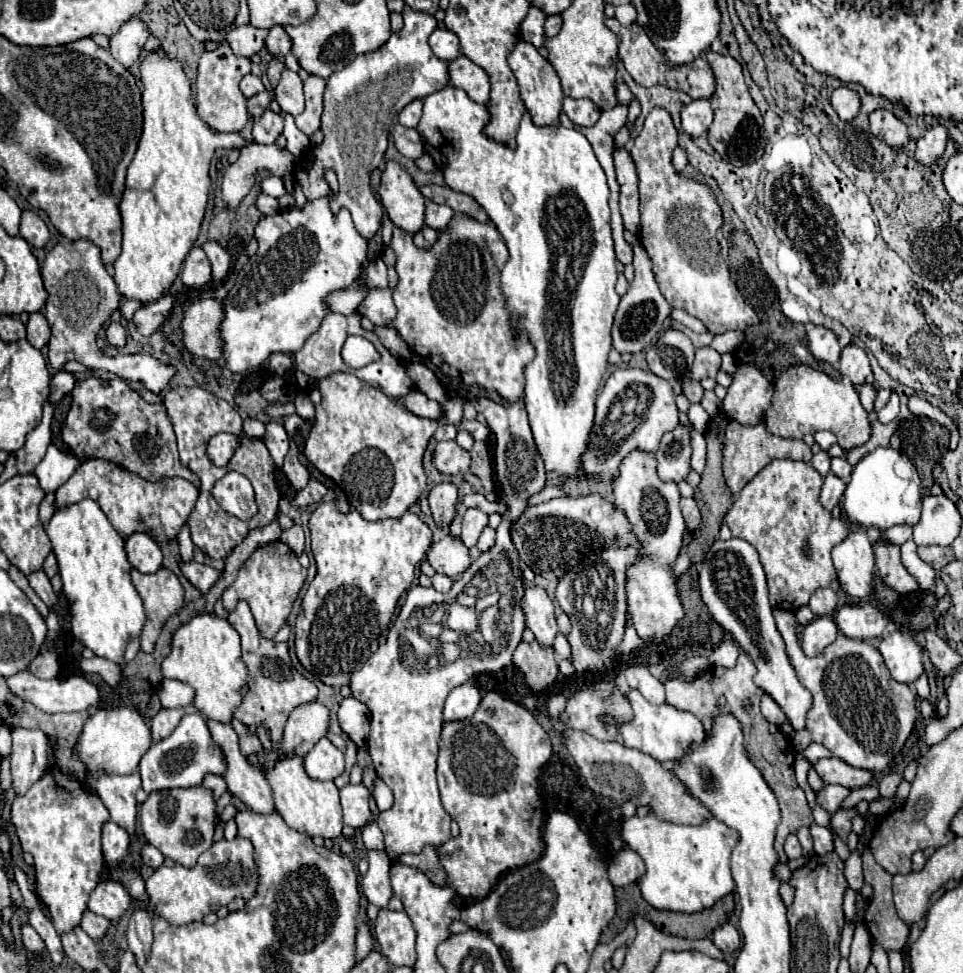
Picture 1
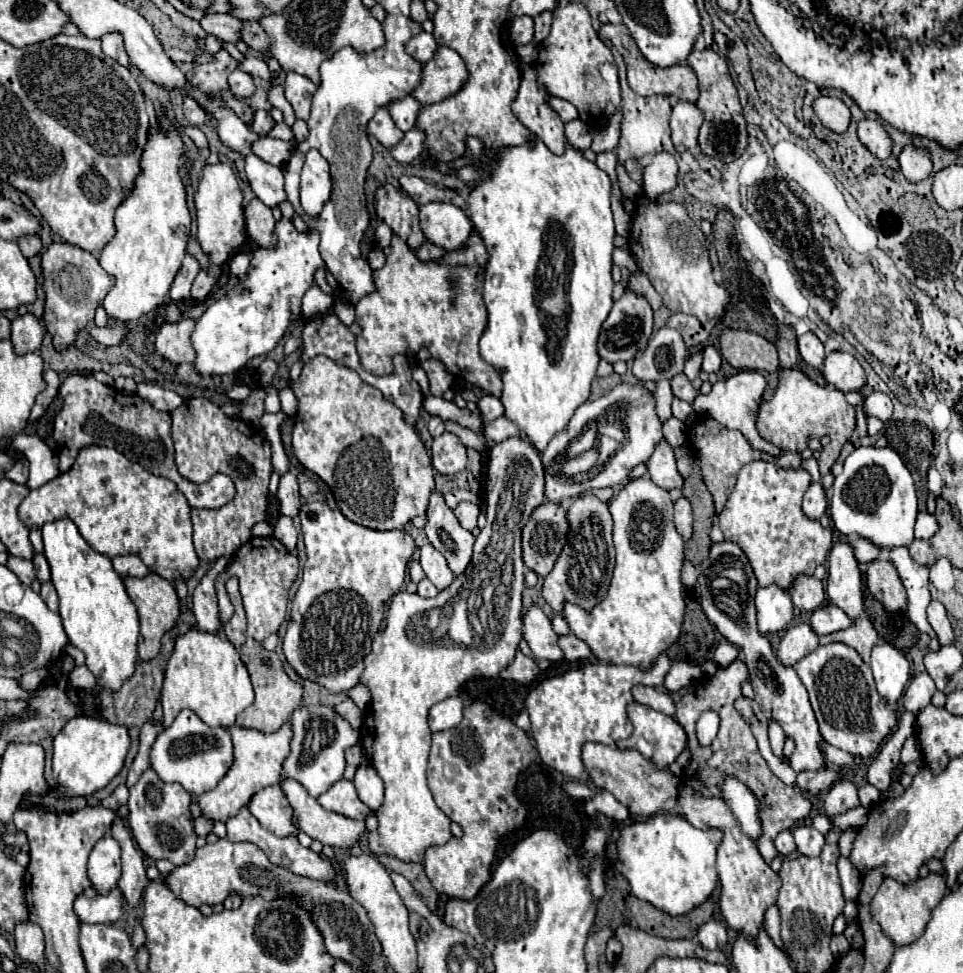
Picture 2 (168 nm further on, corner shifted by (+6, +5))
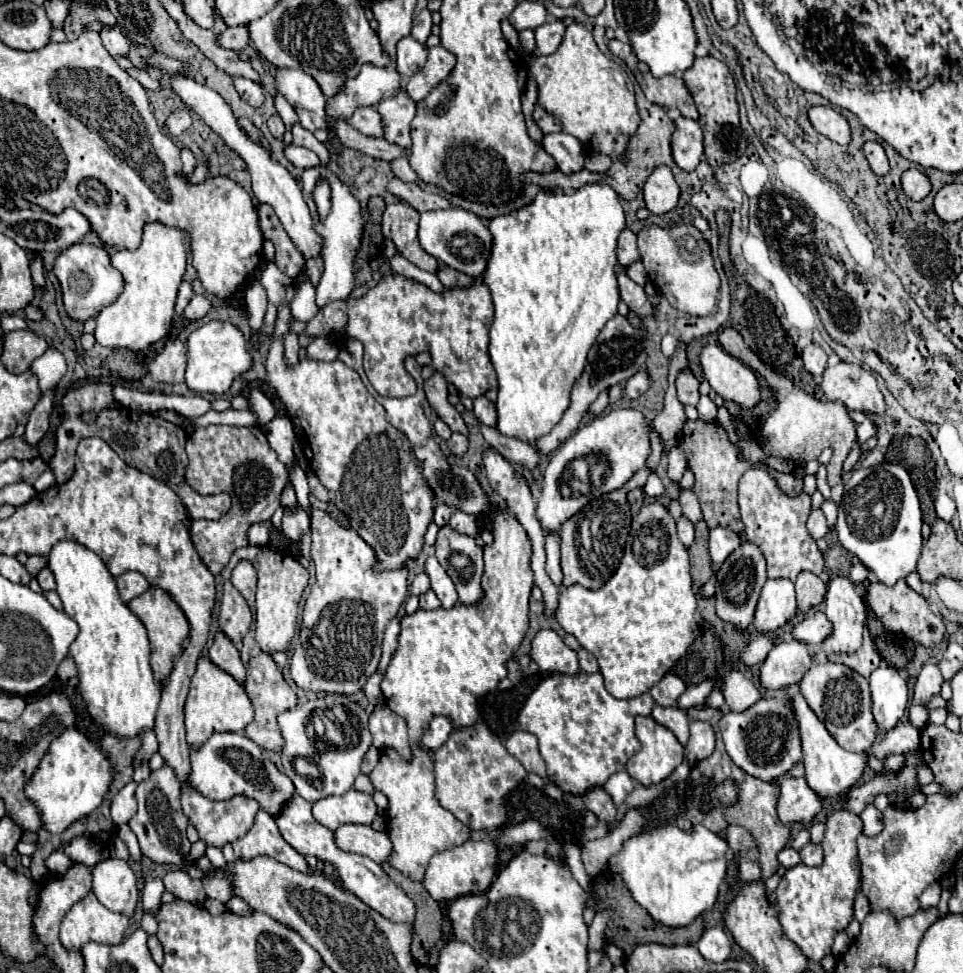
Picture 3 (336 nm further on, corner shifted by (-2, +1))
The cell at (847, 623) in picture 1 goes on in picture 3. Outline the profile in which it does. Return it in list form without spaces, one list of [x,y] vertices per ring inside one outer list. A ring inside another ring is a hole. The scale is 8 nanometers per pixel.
[[[816,610],[816,612],[810,612],[802,622],[798,622],[790,634],[792,638],[808,646],[816,646],[822,642],[822,638],[826,638],[826,634],[830,634],[830,622],[826,622],[824,612]]]

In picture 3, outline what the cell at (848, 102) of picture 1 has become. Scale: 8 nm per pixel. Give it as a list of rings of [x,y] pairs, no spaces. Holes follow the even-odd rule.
[[[814,106],[808,110],[808,120],[814,126],[814,130],[822,136],[826,136],[832,142],[838,142],[842,146],[850,144],[850,126],[848,122],[826,106]]]

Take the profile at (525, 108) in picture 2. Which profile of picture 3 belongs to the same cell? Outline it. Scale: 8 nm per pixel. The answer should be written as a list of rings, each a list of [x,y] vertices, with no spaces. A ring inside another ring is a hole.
[[[546,134],[544,150],[556,160],[562,174],[574,174],[584,168],[582,144],[570,134]]]

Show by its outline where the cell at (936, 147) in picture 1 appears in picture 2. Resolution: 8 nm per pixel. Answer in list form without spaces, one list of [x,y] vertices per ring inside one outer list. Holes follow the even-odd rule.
[[[908,144],[902,150],[902,154],[898,156],[898,162],[900,162],[900,170],[912,182],[918,182],[932,172],[932,158],[930,158],[928,148],[924,148],[924,146]]]

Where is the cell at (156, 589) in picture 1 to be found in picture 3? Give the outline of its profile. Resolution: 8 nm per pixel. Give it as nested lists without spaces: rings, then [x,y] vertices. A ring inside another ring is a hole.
[[[148,588],[144,594],[134,598],[128,604],[128,608],[140,618],[140,622],[148,630],[150,648],[152,648],[152,660],[150,660],[152,672],[154,672],[154,678],[164,684],[174,668],[174,658],[180,656],[180,652],[182,652],[182,642],[190,632],[190,624],[186,620],[184,612],[180,610],[180,606],[160,588]]]

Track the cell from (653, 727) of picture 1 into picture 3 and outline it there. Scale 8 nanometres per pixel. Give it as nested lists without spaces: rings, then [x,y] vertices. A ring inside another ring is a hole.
[[[650,716],[636,718],[636,738],[642,748],[628,764],[626,772],[642,786],[654,786],[666,780],[684,760],[684,748],[670,730],[656,724]]]

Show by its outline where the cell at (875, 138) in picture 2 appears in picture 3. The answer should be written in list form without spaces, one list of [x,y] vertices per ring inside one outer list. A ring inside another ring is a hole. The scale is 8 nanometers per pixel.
[[[866,142],[864,144],[864,154],[866,154],[866,160],[870,162],[870,168],[876,176],[888,174],[888,170],[890,170],[888,158],[884,154],[884,148],[878,142]]]

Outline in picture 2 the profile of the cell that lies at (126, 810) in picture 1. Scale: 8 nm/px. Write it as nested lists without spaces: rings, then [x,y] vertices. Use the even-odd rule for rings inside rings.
[[[118,810],[114,814],[116,816],[112,822],[112,836],[118,840],[118,844],[122,848],[122,876],[118,880],[118,888],[122,890],[128,906],[138,906],[142,900],[144,888],[148,884],[146,870],[142,864],[142,852],[134,844],[124,818],[118,814]]]

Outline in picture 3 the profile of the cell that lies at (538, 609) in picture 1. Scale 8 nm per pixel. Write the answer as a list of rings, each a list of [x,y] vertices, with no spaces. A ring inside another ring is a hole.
[[[540,630],[532,640],[530,658],[544,672],[560,672],[560,674],[578,674],[578,654],[570,650],[564,640],[554,630]]]

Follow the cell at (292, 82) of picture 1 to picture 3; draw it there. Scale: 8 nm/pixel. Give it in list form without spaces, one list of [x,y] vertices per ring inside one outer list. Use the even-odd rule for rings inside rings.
[[[294,124],[294,126],[292,126],[292,134],[294,134],[294,140],[292,140],[292,144],[294,144],[294,146],[304,146],[304,148],[308,148],[308,150],[316,152],[316,154],[320,156],[320,160],[322,160],[322,164],[324,164],[324,166],[334,162],[334,160],[332,160],[332,156],[330,156],[330,152],[326,150],[326,146],[324,146],[324,144],[320,144],[320,142],[314,138],[314,134],[310,134],[308,130],[302,130],[302,126],[300,126],[300,124]]]

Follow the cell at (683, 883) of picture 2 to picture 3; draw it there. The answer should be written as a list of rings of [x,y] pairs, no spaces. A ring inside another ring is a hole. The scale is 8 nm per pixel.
[[[662,826],[628,838],[622,850],[612,856],[610,866],[622,876],[632,898],[654,922],[682,928],[714,906],[718,888],[726,876],[728,850],[728,842],[704,826],[696,826],[692,834],[682,832],[678,826]]]

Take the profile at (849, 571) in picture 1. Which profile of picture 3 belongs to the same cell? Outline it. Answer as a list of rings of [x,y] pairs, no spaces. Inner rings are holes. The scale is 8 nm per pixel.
[[[842,576],[830,580],[824,606],[832,632],[822,642],[822,652],[854,654],[862,646],[862,630],[866,622],[866,604],[862,596],[858,596],[858,588]]]

